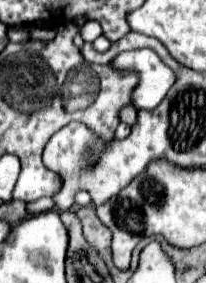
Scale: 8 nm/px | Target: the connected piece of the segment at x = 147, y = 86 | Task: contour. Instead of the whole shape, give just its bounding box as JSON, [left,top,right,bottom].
[110,49,174,109]

